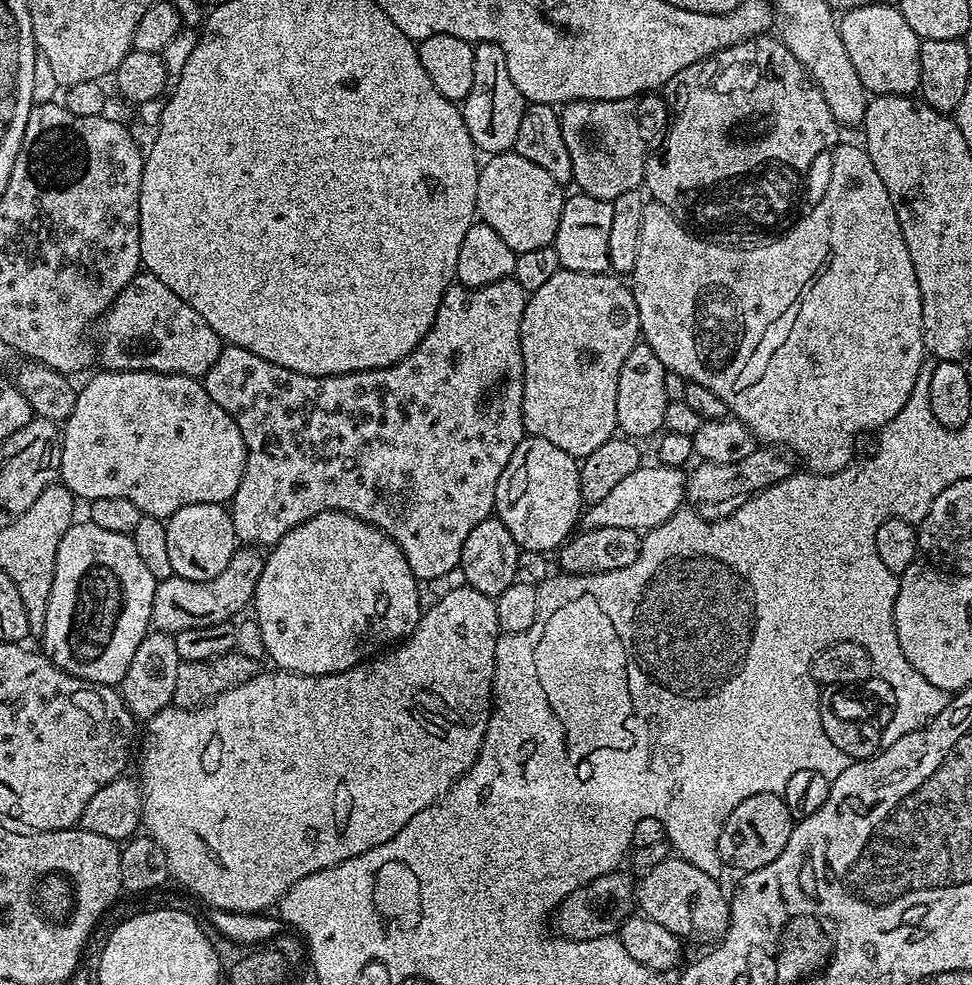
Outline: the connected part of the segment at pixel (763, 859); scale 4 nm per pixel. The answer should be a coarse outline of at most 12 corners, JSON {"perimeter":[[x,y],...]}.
{"perimeter":[[783,795],[738,802],[718,838],[741,873],[770,866],[794,821]]}

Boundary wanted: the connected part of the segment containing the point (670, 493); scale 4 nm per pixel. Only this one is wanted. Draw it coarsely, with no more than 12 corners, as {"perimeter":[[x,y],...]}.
{"perimeter":[[645,463],[583,527],[643,533],[681,511],[685,469]]}

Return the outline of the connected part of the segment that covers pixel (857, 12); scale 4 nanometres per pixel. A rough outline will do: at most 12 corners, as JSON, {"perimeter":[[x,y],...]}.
{"perimeter":[[896,6],[839,17],[872,96],[920,87],[920,41]]}

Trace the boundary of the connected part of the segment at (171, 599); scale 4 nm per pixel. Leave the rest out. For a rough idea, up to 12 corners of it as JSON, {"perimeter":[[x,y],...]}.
{"perimeter":[[237,547],[218,578],[157,583],[157,632],[229,623],[253,603],[265,553]]}

